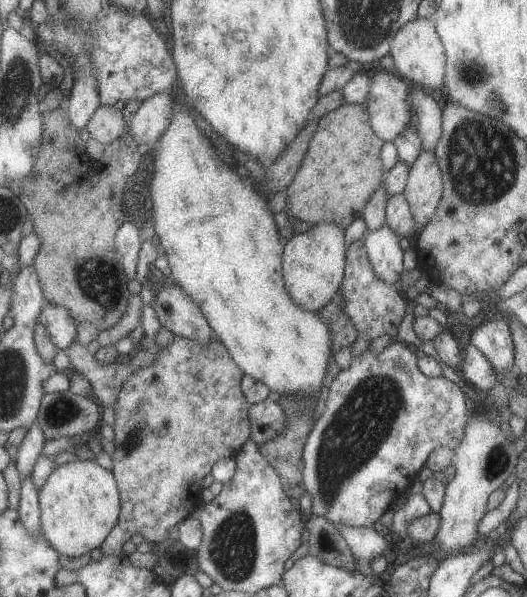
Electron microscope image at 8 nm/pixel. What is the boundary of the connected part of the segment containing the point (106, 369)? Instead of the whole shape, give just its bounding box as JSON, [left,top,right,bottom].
[64,342,133,411]

